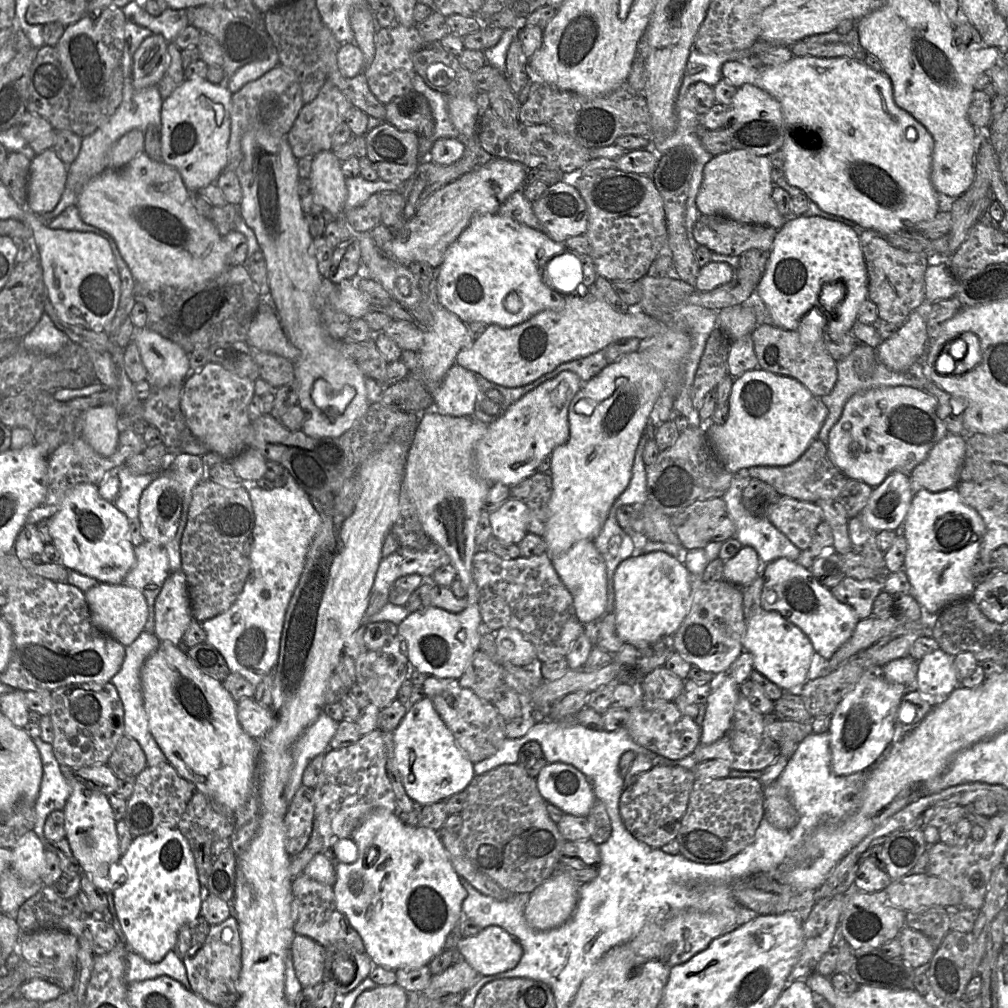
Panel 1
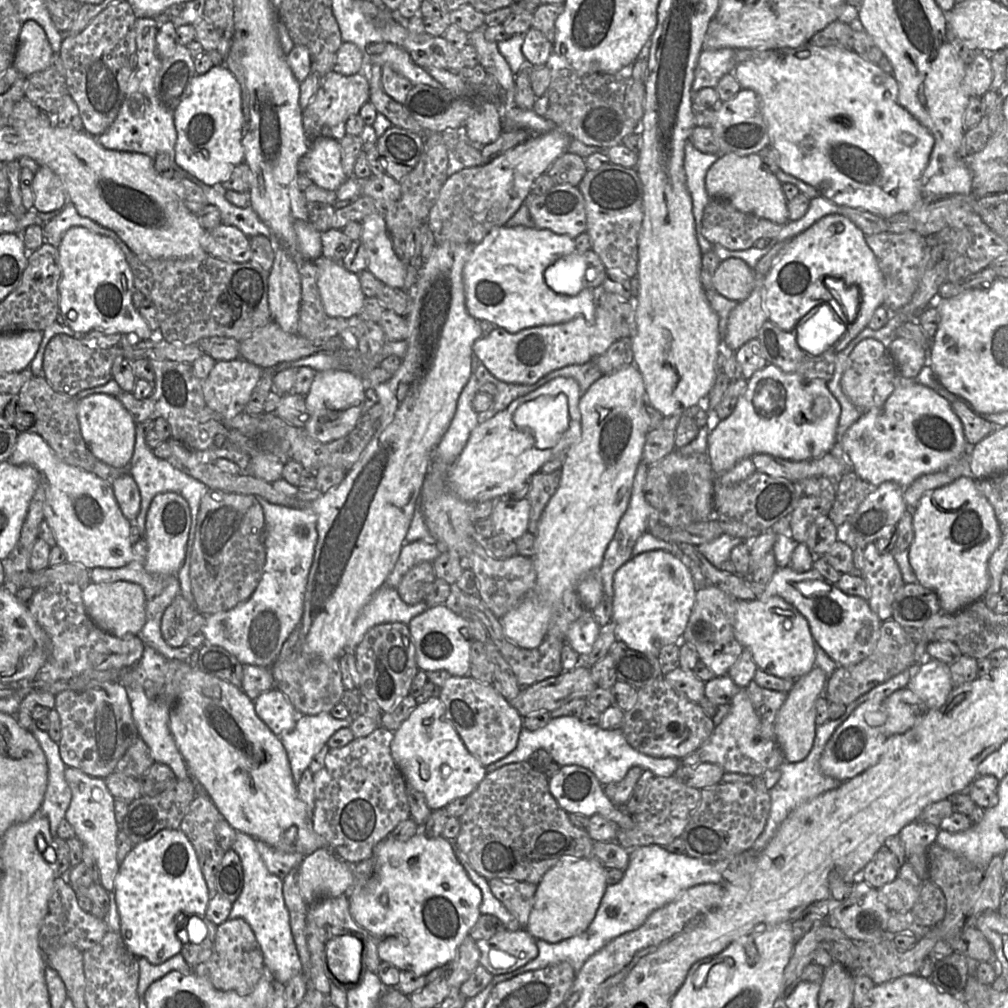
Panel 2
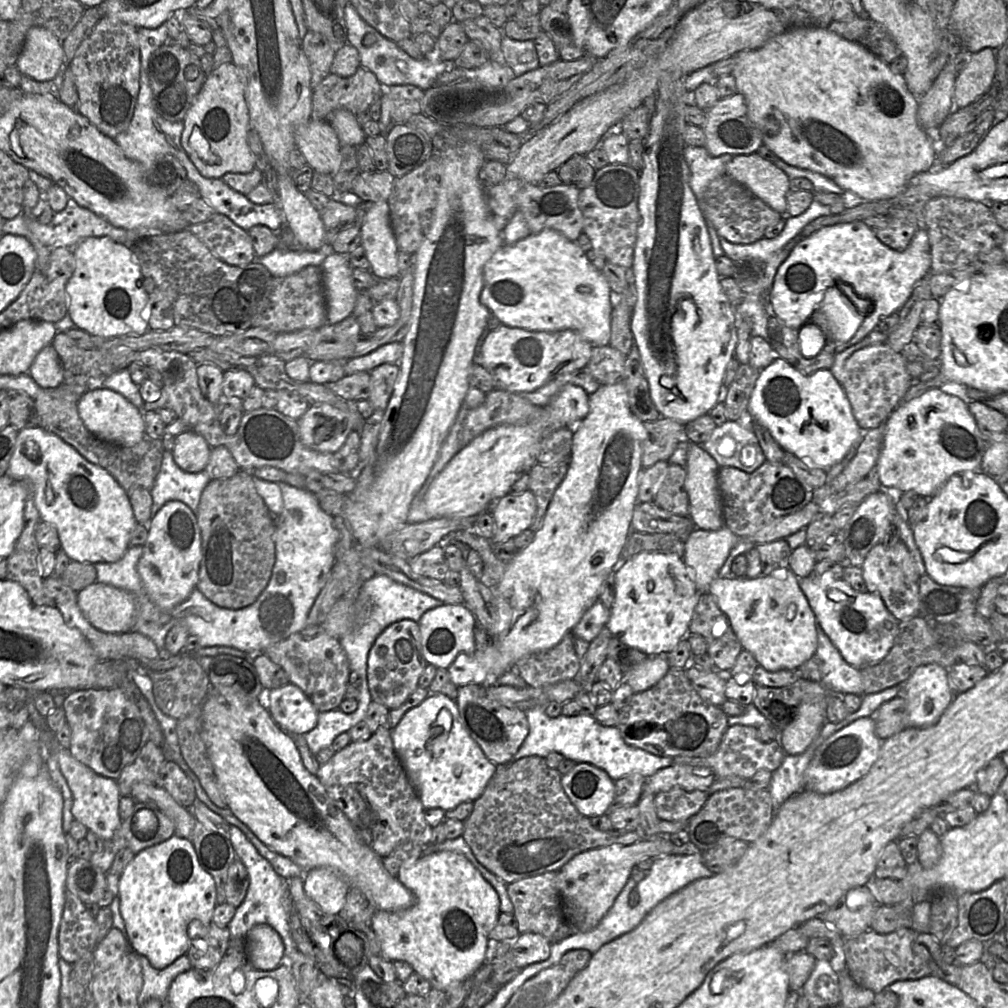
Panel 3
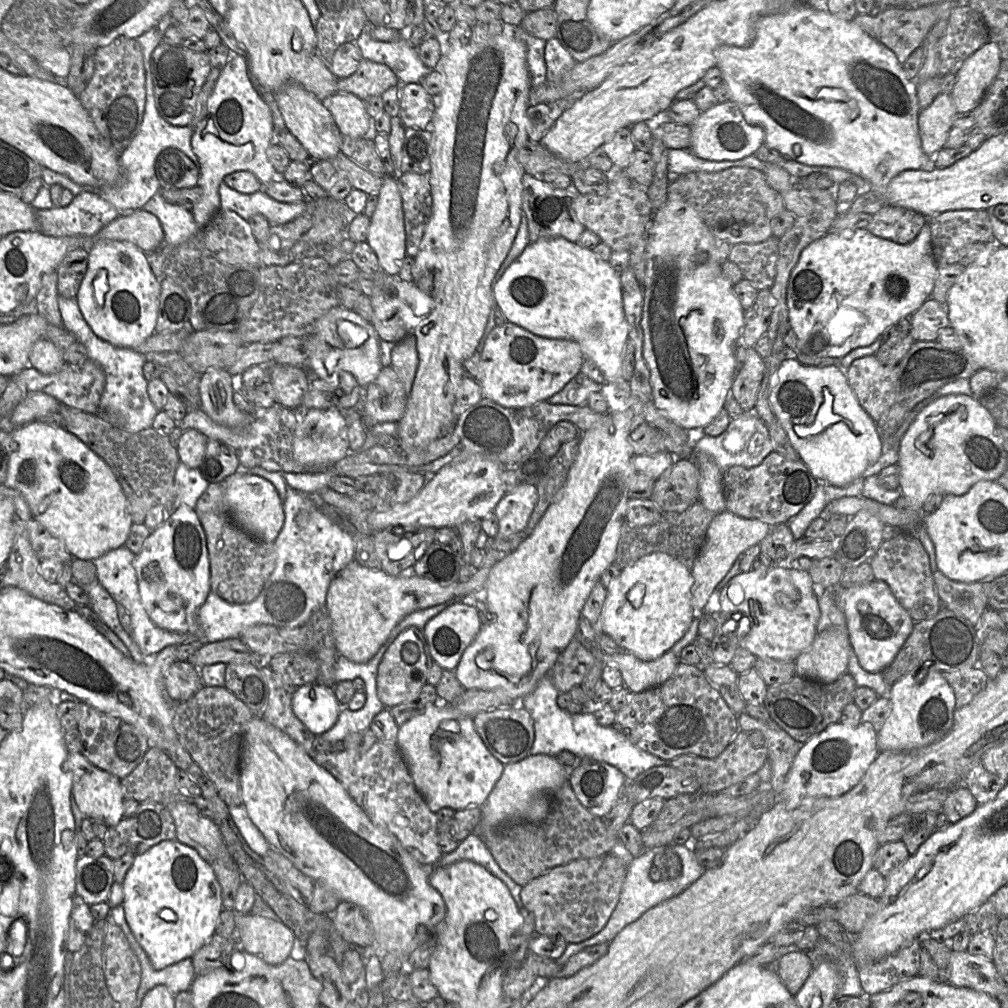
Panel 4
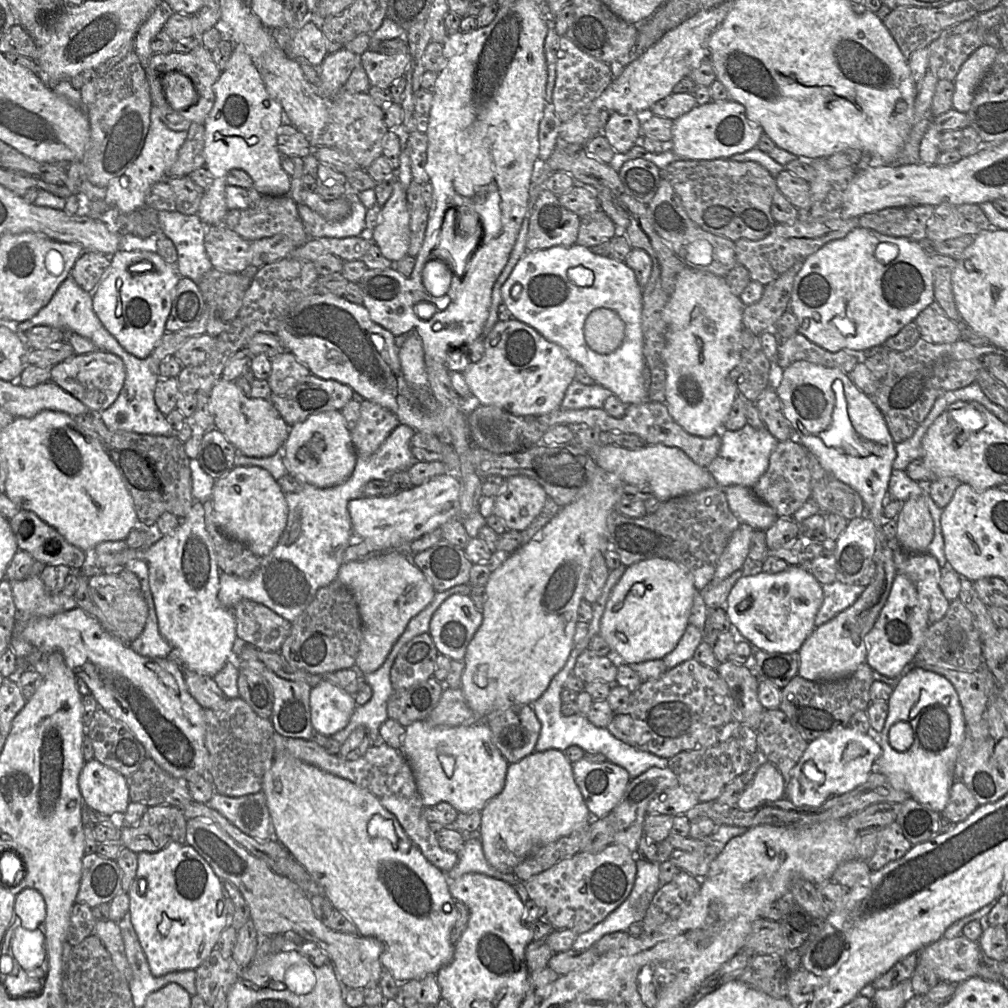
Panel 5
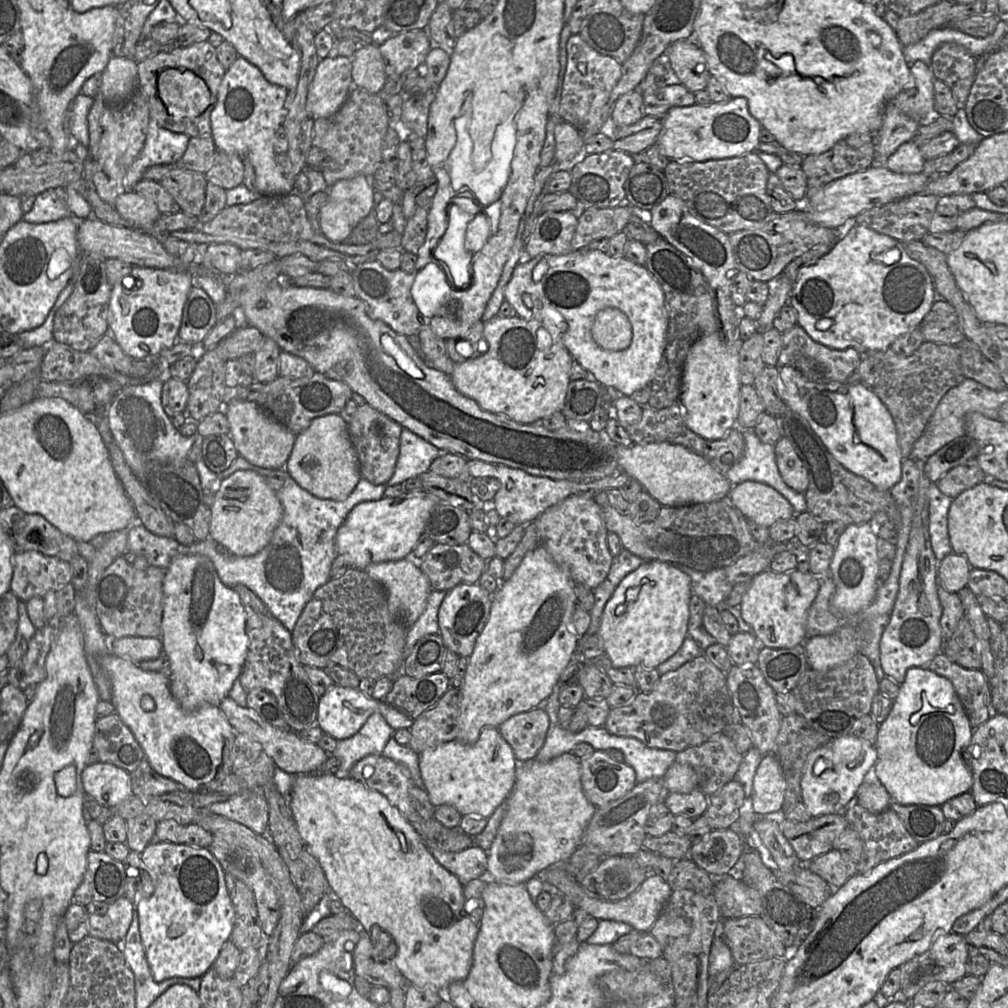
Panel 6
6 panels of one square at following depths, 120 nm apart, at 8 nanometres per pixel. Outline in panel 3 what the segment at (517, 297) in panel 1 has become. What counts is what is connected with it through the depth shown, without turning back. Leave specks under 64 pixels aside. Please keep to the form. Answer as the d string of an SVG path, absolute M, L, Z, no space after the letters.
M546 228L539 233L531 233L527 237L512 245L502 245L488 260L484 266L483 271L483 288L480 295L480 301L486 306L490 312L499 318L503 325L515 328L522 328L529 331L558 331L571 329L579 332L585 337L593 346L605 346L610 344L611 338L611 288L609 283L601 270L598 270L588 259L586 252L575 242L568 239L561 232Z

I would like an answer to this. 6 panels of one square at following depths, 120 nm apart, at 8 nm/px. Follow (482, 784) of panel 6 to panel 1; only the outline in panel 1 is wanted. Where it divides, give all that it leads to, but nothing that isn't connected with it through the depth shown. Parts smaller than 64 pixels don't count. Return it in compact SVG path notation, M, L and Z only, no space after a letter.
M425 697L413 704L392 733L396 768L407 795L419 806L446 801L464 791L476 776L474 763L458 747L432 701Z

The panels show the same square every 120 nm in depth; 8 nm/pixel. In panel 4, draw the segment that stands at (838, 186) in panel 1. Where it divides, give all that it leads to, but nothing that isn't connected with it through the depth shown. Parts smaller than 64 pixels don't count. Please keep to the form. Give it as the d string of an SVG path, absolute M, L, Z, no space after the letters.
M798 4L775 14L759 19L751 44L745 47L722 45L716 50L716 66L721 70L723 81L728 85L731 101L741 110L746 122L764 131L764 143L781 155L810 166L841 168L864 178L872 188L885 188L898 174L905 170L932 170L933 158L927 156L921 147L918 130L920 113L917 98L917 83L910 80L894 52L870 37L853 20L835 17L827 10L819 10L807 4Z

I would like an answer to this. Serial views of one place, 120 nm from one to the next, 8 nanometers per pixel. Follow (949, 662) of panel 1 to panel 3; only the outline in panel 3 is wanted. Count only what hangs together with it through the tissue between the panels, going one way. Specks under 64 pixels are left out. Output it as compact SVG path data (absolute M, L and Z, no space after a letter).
M938 664L921 665L902 684L898 695L908 703L906 728L926 728L939 721L955 696L947 674Z

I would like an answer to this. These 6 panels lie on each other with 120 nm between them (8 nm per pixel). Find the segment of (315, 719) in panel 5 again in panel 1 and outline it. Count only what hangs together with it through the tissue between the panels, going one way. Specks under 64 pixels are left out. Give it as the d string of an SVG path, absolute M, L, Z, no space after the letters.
M254 699L237 702L237 717L246 733L256 739L262 739L273 724L270 707L263 707Z

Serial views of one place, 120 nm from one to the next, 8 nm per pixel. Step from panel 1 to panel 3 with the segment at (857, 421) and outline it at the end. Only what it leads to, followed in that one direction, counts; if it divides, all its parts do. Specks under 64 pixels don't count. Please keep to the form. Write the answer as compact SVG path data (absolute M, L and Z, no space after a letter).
M939 388L925 391L907 402L900 402L890 413L875 472L882 488L895 488L932 498L952 475L980 471L988 442L981 435L967 403Z

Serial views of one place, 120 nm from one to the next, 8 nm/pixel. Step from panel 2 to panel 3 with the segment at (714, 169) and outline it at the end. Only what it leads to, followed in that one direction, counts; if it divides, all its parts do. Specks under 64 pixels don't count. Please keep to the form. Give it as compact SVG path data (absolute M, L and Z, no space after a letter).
M757 152L733 156L726 165L725 175L746 187L775 211L786 215L790 178Z

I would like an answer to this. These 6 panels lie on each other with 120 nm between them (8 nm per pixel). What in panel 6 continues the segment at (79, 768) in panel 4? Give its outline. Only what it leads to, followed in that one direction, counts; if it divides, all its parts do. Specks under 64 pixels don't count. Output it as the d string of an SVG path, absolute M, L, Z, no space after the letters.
M110 763L87 764L82 771L82 782L86 794L109 808L133 795L130 773Z

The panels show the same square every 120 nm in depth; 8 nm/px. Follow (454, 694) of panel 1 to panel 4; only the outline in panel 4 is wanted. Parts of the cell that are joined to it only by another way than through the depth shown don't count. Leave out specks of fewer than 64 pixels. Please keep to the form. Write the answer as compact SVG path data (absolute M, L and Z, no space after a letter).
M521 705L499 707L473 717L475 728L491 754L504 765L518 762L530 755L534 741L533 719Z

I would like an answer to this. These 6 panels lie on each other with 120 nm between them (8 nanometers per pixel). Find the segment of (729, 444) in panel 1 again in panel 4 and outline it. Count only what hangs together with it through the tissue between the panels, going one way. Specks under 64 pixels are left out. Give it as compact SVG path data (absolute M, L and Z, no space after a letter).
M785 358L771 376L769 401L799 458L816 479L838 487L846 486L861 478L865 470L881 456L882 435L877 424L860 405L838 365L814 367L803 365L795 358Z

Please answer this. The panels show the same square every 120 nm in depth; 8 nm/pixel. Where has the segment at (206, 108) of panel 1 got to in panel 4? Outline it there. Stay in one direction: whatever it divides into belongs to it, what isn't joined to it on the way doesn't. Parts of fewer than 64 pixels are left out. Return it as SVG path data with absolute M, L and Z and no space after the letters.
M234 52L220 72L208 99L207 112L195 126L191 146L200 164L198 187L201 196L192 209L194 220L203 229L221 208L219 186L226 175L236 171L252 172L261 184L278 179L268 160L267 149L275 139L272 111L255 88L246 57Z

